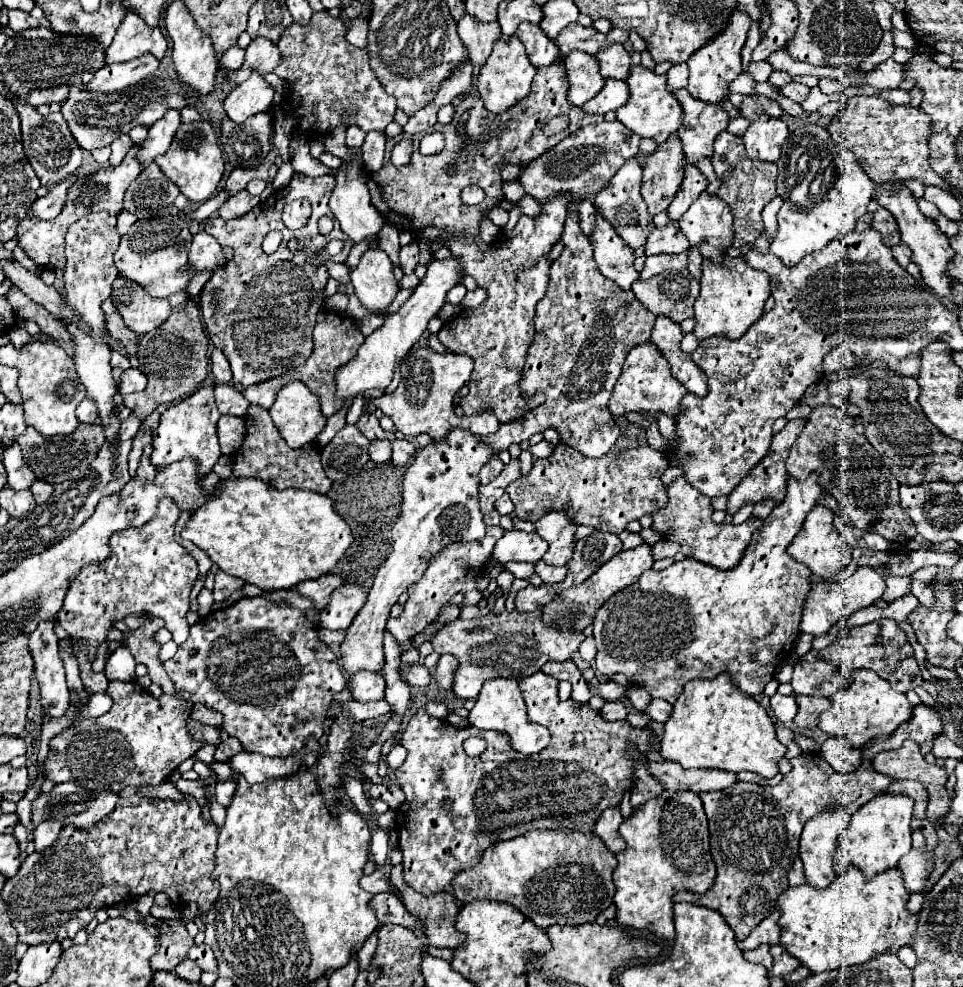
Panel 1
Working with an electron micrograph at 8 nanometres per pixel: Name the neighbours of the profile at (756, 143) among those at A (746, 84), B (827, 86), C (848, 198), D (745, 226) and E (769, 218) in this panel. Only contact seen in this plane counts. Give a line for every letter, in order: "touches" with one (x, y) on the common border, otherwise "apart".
A: apart
B: apart
C: touches (782, 145)
D: touches (753, 158)
E: apart

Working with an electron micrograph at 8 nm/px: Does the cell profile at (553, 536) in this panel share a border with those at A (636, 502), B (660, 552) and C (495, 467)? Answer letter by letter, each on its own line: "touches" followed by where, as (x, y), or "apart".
A: touches (559, 510)
B: apart
C: apart

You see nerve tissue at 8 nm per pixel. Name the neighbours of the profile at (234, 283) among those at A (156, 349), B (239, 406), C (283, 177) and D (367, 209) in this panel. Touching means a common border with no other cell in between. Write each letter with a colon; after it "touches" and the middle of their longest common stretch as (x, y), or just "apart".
A: touches (206, 331)
B: touches (234, 385)
C: touches (288, 183)
D: touches (330, 195)

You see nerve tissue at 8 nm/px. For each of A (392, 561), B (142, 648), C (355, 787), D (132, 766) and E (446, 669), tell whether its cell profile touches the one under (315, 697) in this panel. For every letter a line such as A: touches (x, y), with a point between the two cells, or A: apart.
A: touches (341, 662)
B: touches (169, 677)
C: apart
D: touches (183, 698)
E: apart

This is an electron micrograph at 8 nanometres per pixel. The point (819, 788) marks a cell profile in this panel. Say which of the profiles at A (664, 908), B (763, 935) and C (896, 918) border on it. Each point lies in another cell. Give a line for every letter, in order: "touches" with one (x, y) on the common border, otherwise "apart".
A: touches (710, 856)
B: touches (756, 925)
C: touches (778, 895)

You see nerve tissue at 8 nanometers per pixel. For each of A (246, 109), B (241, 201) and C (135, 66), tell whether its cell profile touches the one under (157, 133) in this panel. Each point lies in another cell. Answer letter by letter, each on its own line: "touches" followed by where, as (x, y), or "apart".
A: apart
B: apart
C: apart

